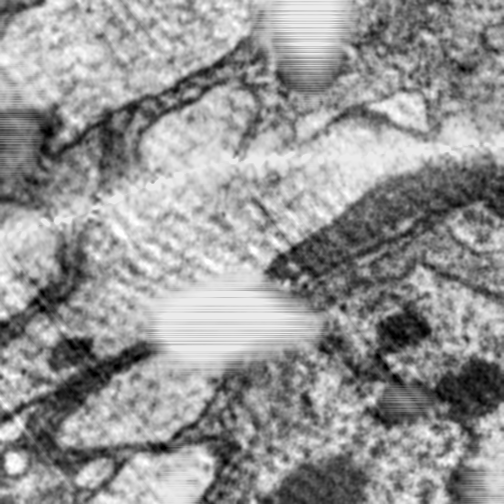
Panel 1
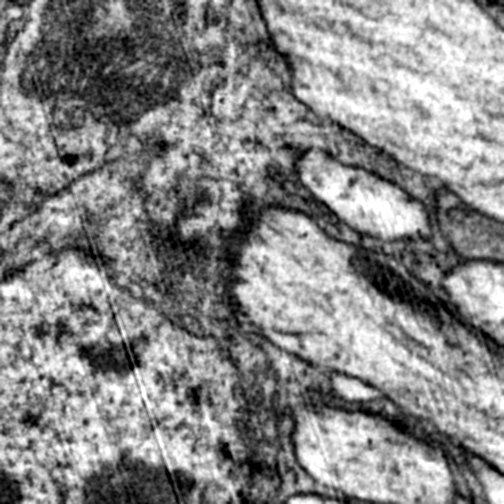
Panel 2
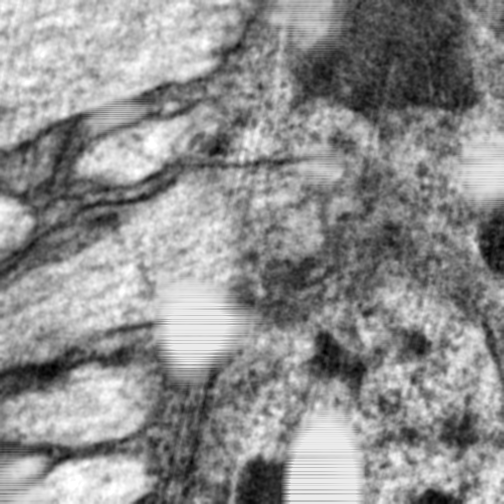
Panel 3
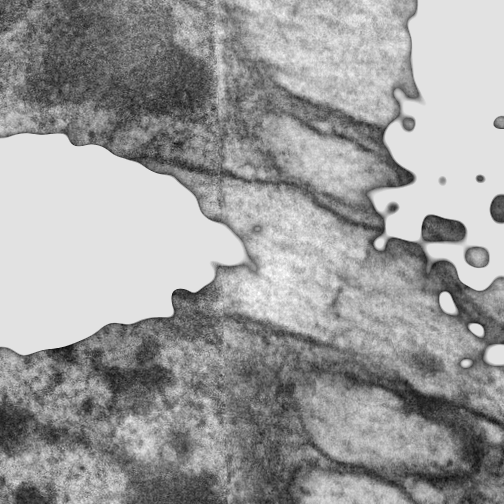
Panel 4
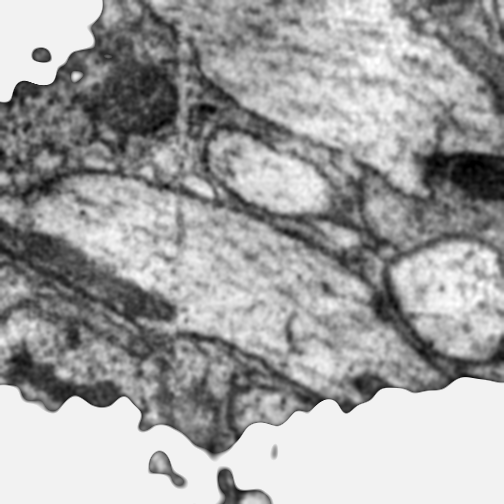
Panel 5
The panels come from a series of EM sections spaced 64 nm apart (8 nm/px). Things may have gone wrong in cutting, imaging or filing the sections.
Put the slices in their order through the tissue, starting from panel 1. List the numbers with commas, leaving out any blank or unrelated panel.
1, 5, 4, 3, 2

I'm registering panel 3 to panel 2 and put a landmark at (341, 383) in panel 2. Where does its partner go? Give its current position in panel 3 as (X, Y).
(114, 340)

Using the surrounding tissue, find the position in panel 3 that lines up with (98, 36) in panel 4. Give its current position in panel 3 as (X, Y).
(403, 34)

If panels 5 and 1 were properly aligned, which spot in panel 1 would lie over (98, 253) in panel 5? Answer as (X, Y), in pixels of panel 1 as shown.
(338, 208)

